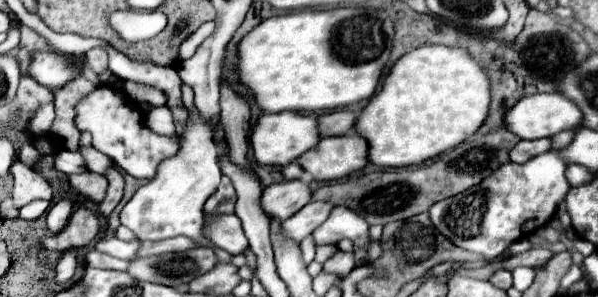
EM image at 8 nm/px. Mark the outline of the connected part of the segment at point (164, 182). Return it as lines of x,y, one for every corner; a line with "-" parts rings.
182,85
182,103
188,109
188,123
184,133
180,135
180,149
176,155
164,159
158,165
158,171
152,181
140,187
134,197
124,205
120,213
122,225
136,233
140,241
160,241
184,235
198,245
208,245
206,237
202,235
204,227
204,203
206,199
218,189
222,169
220,157
226,155
226,141
224,141
224,127
220,115
214,119
202,119
200,111
194,105
192,89

